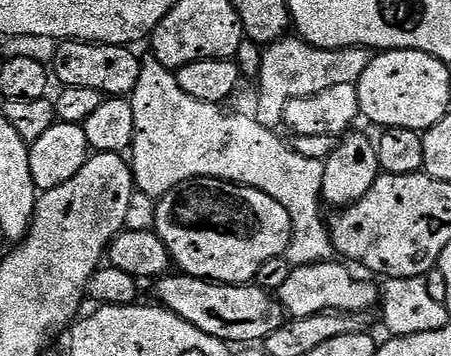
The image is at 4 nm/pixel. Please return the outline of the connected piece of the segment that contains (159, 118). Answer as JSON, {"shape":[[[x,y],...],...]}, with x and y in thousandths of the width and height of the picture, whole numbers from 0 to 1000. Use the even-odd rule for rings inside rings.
{"shape":[[[339,160],[315,166],[310,216],[284,270],[293,295],[293,329],[302,337],[297,404],[284,427],[288,480],[297,492],[297,522],[348,565],[390,520],[419,514],[424,503],[494,503],[499,514],[525,514],[532,525],[557,525],[576,542],[594,542],[603,565],[621,565],[639,587],[643,612],[643,683],[634,691],[634,730],[645,753],[701,744],[743,725],[741,691],[732,685],[725,624],[714,615],[714,522],[718,520],[718,455],[712,447],[674,441],[656,430],[641,399],[616,382],[614,365],[576,351],[561,320],[508,323],[481,289],[435,284],[399,250],[392,208],[379,191],[355,183]]]}

